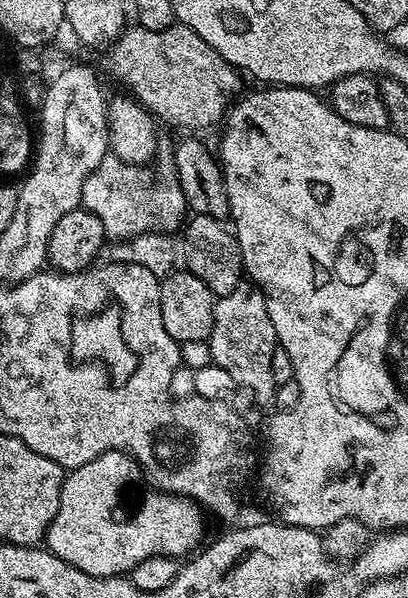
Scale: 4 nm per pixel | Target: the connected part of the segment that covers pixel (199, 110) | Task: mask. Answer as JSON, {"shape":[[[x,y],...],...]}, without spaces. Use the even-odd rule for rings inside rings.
{"shape":[[[182,26],[160,32],[128,27],[106,52],[107,64],[112,74],[128,88],[124,89],[156,121],[163,123],[164,120],[175,128],[183,128],[179,130],[211,128],[218,120],[220,123],[240,95],[240,69],[221,58],[196,32]]]}

